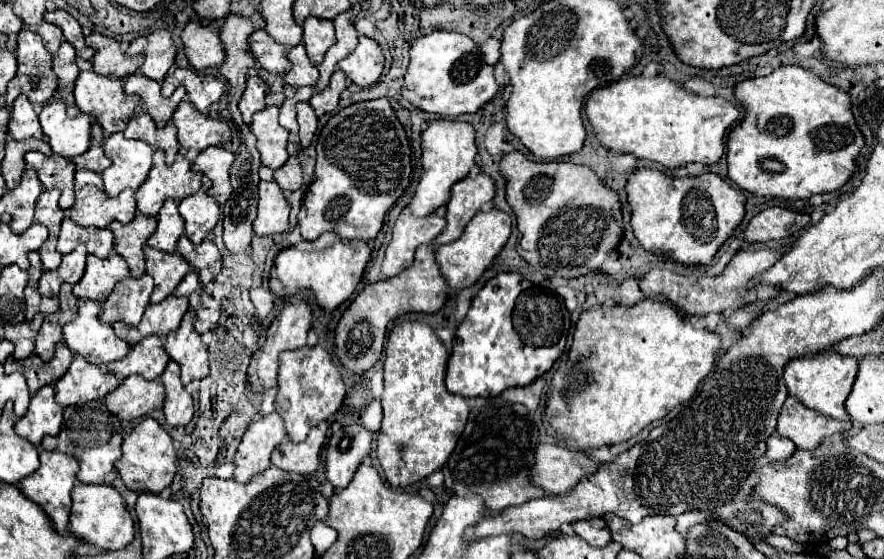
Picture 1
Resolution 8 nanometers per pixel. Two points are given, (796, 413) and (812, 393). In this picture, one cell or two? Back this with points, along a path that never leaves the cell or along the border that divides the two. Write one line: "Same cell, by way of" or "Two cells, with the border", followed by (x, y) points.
Two cells, with the border (789, 396), (796, 397), (805, 407), (813, 409), (813, 411), (817, 411), (817, 413), (821, 413), (825, 417), (830, 417), (837, 421), (850, 421)

